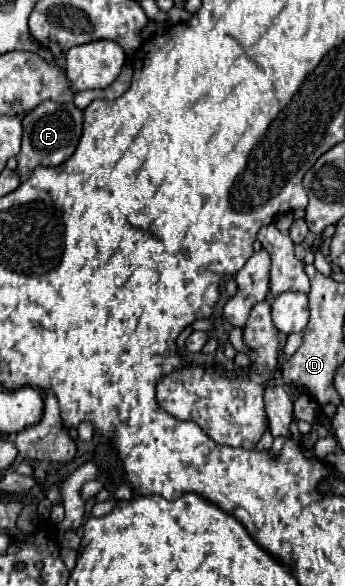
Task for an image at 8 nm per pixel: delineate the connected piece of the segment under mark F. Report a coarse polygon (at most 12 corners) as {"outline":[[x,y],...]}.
{"outline":[[46,100],[22,120],[18,176],[66,162],[82,110]]}

